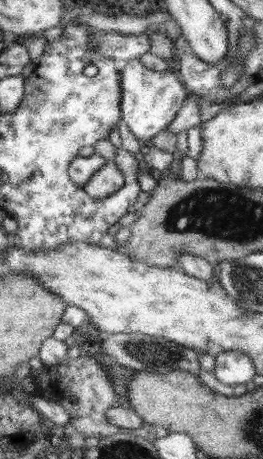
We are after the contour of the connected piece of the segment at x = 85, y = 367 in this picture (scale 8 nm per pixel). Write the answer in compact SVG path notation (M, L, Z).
M79 356L75 358L75 360L67 358L59 365L42 365L41 370L39 370L34 377L34 383L36 385L35 391L37 391L40 396L50 401L56 401L65 408L71 417L71 425L74 429L80 431L83 438L96 437L101 440L114 433L121 432L119 426L113 425L109 419L107 419L107 411L109 411L111 407L117 407L123 403L121 395L113 389L113 375L109 375L109 373L111 373L110 368L103 365L99 359L90 358L89 356Z

